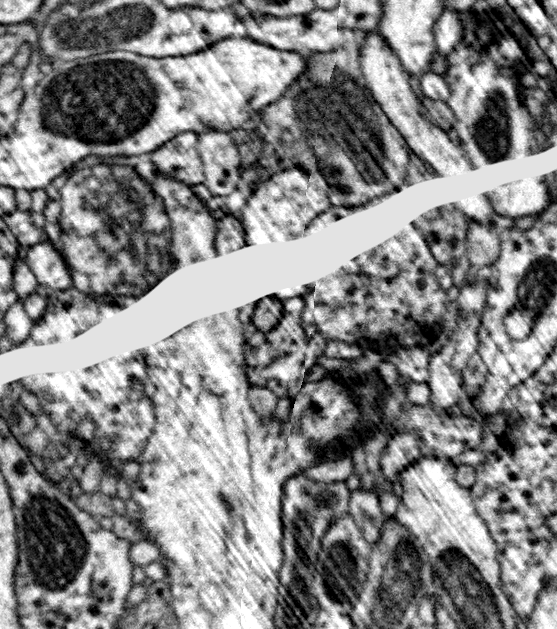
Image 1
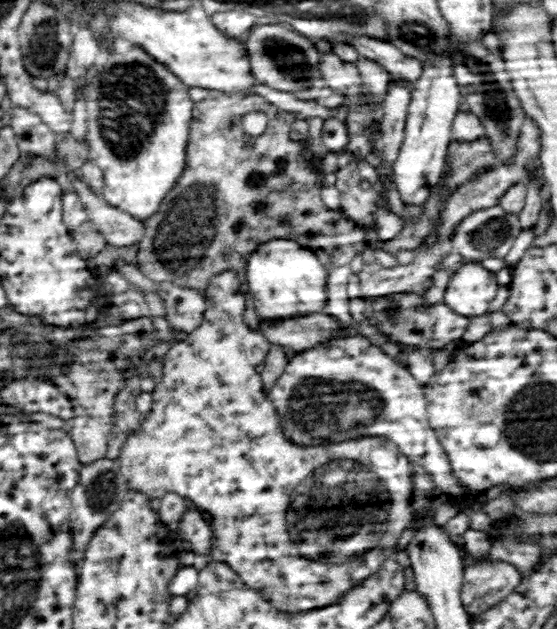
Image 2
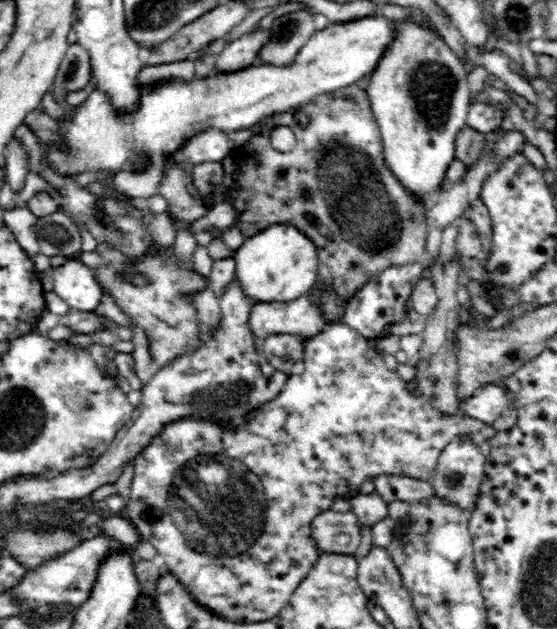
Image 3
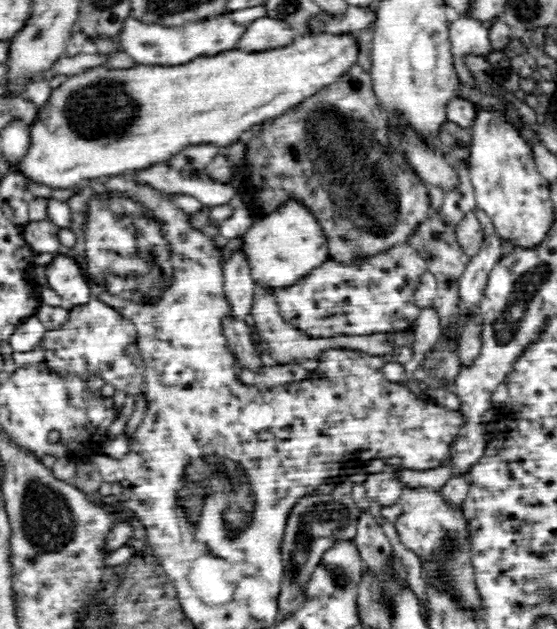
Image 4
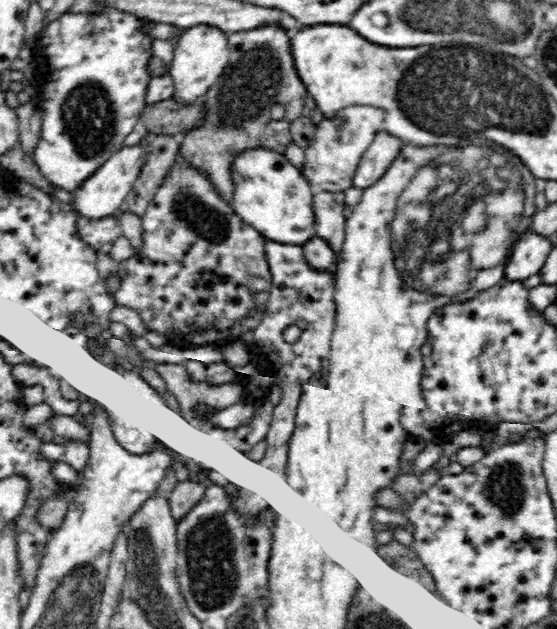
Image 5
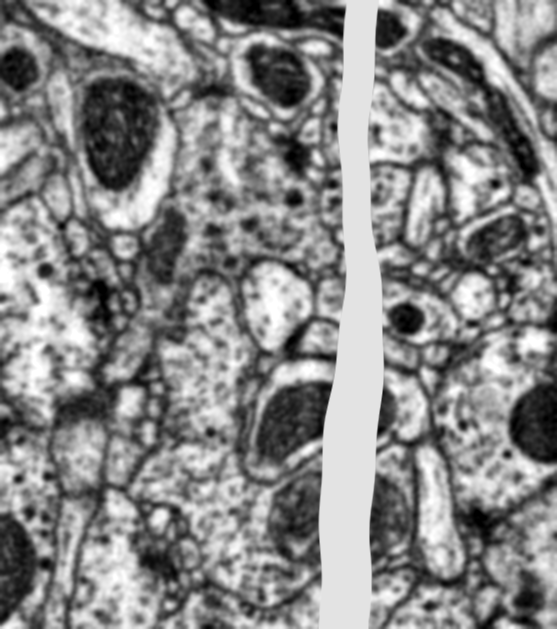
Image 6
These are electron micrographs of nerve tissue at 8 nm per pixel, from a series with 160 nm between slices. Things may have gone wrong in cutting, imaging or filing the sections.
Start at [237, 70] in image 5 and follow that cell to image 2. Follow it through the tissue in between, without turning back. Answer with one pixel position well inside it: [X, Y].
[237, 191]

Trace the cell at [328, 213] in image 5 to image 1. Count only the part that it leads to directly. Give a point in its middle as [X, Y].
[230, 241]

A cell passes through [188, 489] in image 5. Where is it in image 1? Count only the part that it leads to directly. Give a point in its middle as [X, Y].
[365, 507]

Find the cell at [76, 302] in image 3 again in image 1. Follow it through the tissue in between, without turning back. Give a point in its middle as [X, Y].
[50, 266]

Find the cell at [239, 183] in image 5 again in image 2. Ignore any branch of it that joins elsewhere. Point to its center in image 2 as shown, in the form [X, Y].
[283, 279]

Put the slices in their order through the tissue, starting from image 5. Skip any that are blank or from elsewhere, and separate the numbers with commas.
5, 1, 4, 3, 2, 6

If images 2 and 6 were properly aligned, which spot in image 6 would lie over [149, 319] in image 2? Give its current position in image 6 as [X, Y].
[138, 319]

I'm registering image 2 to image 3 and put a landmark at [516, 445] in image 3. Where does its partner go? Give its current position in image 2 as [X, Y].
[40, 445]

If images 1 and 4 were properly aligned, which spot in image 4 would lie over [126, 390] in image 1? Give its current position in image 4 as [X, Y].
[122, 363]

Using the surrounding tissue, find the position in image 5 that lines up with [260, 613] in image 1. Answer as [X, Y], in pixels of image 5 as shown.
[283, 621]

